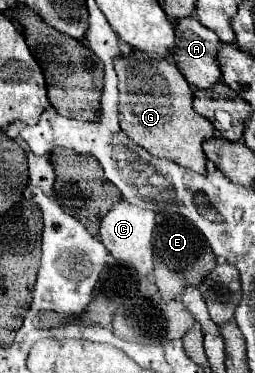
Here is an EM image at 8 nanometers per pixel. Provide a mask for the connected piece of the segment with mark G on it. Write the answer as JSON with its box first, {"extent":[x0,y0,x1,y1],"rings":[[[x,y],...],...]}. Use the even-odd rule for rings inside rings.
{"extent":[115,49,213,173],"rings":[[[139,49],[131,55],[115,59],[115,71],[119,77],[119,123],[121,129],[141,147],[151,151],[155,157],[169,157],[181,167],[205,173],[205,153],[201,141],[213,137],[213,125],[197,115],[191,107],[193,91],[177,69],[175,63],[165,59],[149,59]]]}

